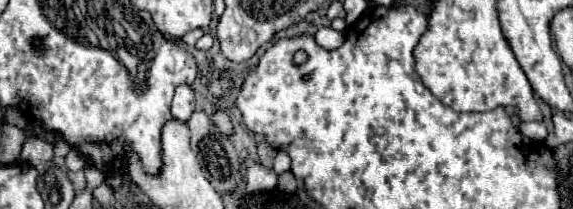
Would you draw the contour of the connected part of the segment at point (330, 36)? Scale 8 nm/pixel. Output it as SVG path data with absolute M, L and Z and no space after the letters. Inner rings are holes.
M323 26L323 28L319 28L317 34L315 34L315 42L317 42L319 46L327 48L327 50L339 48L339 46L343 44L343 32L337 32L337 30L333 30L333 28Z

